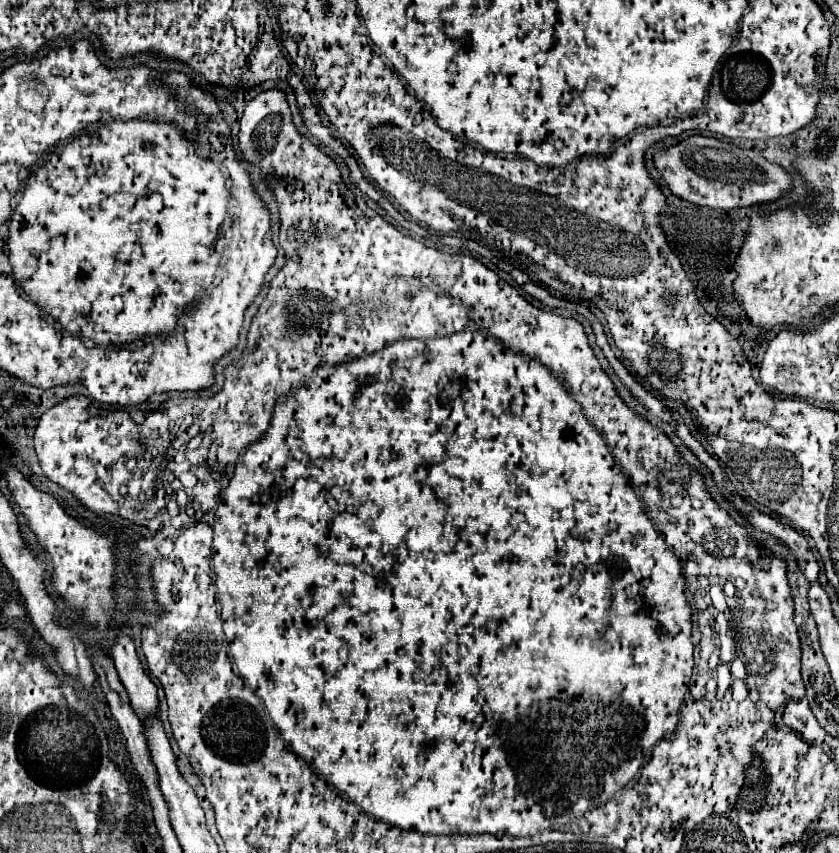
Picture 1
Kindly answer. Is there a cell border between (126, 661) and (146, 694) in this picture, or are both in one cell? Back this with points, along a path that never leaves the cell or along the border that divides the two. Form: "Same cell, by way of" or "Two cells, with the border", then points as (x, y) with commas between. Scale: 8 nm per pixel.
Same cell, by way of (136, 676)

